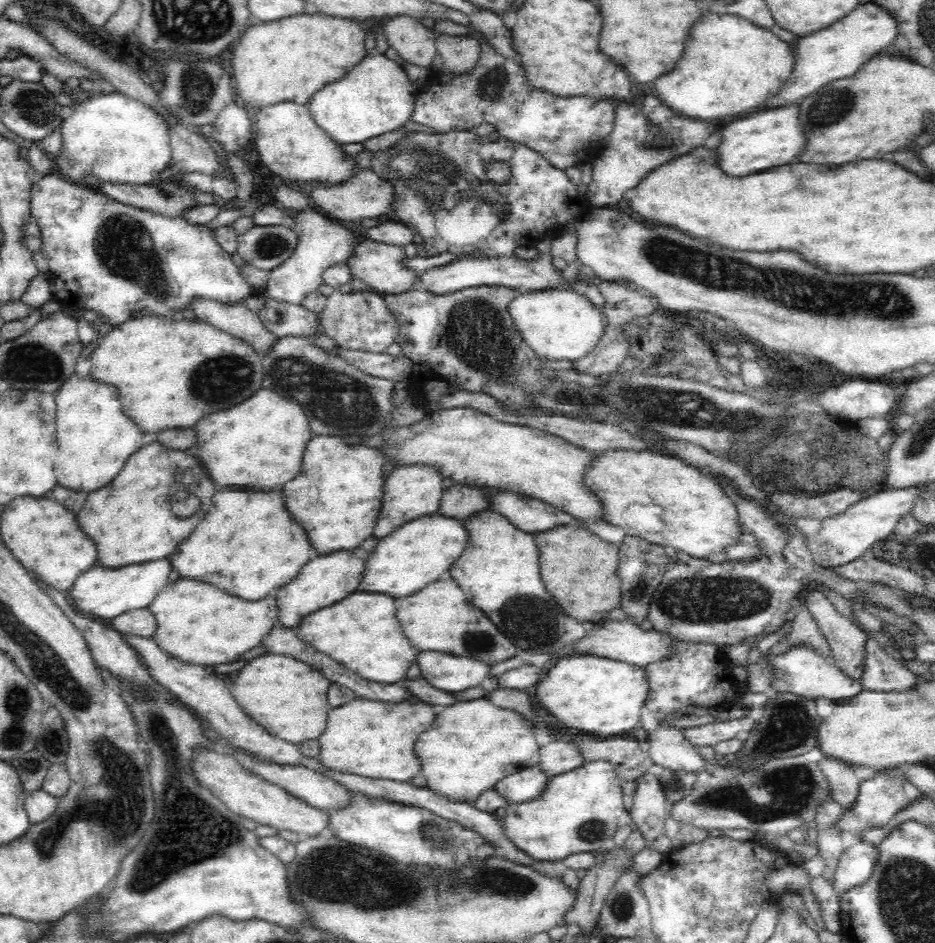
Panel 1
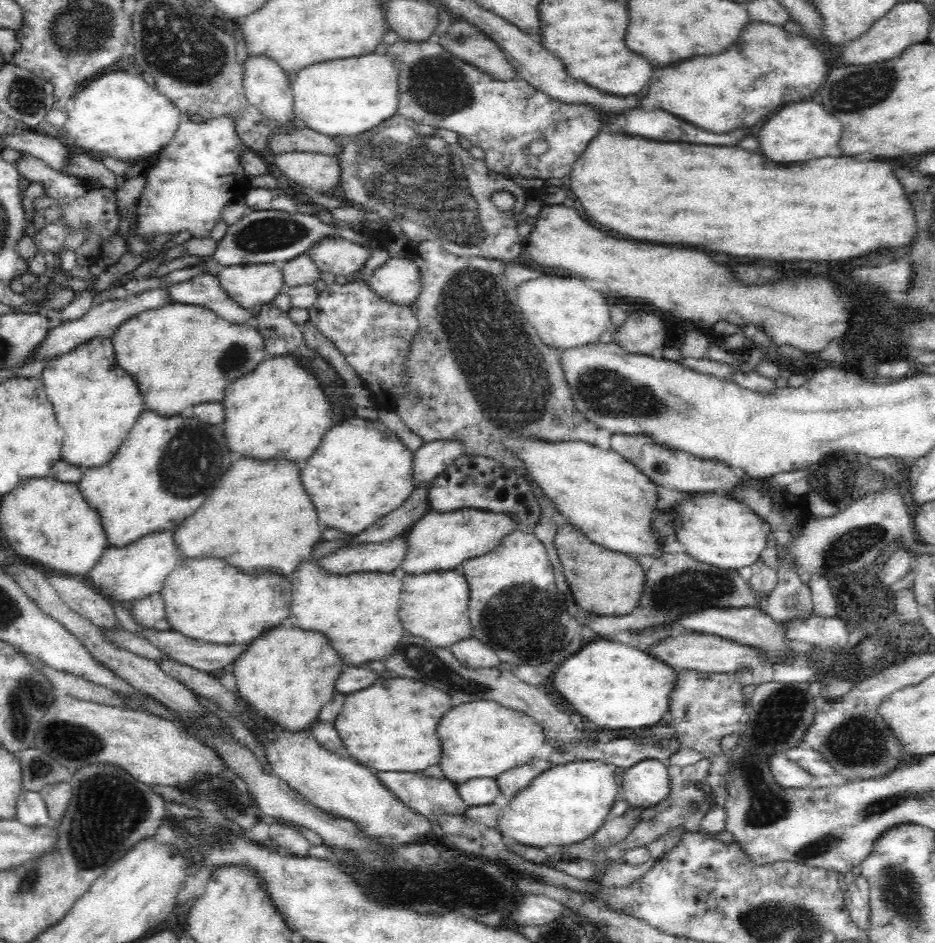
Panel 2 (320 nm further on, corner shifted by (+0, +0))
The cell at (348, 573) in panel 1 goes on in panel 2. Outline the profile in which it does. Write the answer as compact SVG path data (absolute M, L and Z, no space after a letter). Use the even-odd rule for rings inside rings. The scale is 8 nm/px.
M402 534L380 543L362 543L342 547L316 561L325 568L326 572L332 574L398 573L407 552L407 538Z

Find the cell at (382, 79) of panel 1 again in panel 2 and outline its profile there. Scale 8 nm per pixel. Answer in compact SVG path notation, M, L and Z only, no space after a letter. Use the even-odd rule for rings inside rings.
M375 52L308 64L290 77L289 85L293 116L333 138L348 139L370 130L398 108L398 69L389 57Z

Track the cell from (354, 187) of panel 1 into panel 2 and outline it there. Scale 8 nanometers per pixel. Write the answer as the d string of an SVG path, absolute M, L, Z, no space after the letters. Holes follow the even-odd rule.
M282 152L270 157L286 177L324 195L338 195L340 165L334 155L319 152Z

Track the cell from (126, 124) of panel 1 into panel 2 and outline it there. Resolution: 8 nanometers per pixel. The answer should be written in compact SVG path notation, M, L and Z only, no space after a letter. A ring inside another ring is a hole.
M122 70L103 74L96 80L87 80L65 105L67 120L59 130L62 143L85 150L94 156L98 152L120 160L136 160L142 156L150 156L172 140L181 124L181 111L167 96L144 82L142 76L130 76Z

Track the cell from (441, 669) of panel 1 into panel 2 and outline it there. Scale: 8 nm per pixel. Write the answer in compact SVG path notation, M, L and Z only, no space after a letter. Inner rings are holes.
M472 636L451 644L449 649L460 662L472 668L492 668L502 662L491 646Z

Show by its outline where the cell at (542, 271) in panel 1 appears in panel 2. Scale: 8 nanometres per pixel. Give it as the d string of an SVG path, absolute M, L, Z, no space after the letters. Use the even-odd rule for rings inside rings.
M390 257L366 278L366 283L381 299L409 305L420 292L420 273L410 259Z

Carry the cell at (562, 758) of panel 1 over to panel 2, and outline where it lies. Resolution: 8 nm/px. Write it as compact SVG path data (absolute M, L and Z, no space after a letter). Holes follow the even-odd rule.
M534 757L530 762L522 766L516 766L516 768L510 768L506 772L502 772L494 780L496 781L496 785L498 785L501 795L510 800L520 790L530 786L530 782L551 765L548 759Z

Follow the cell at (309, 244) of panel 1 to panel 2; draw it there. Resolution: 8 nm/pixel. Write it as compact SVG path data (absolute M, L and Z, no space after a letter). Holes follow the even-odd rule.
M280 264L222 265L215 276L226 295L245 309L266 304L286 289Z

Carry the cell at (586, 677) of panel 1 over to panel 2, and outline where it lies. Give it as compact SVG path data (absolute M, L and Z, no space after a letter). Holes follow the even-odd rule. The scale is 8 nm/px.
M598 640L598 642L586 643L586 646L582 645L582 648L572 654L572 656L567 656L558 668L554 670L554 678L552 678L552 688L554 692L558 692L561 698L564 698L566 702L570 702L574 706L574 710L577 712L579 719L583 719L592 724L595 728L599 730L612 733L615 728L643 728L646 726L655 725L665 712L669 711L670 693L673 691L677 681L677 671L672 668L669 664L666 664L663 660L652 656L648 650L639 649L637 646L627 645L620 642L610 642L610 640Z

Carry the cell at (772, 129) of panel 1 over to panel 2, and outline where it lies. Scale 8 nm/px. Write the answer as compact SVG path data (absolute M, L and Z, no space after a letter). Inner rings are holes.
M796 102L780 108L774 116L770 116L760 132L760 148L762 154L774 162L794 162L794 160L812 160L828 156L830 148L838 144L842 136L842 124L826 112L826 108L818 102Z

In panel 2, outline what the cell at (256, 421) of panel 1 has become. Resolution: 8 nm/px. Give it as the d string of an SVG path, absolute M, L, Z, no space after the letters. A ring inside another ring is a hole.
M288 354L267 356L250 371L234 380L221 400L225 408L221 427L228 449L235 457L288 459L303 465L338 418L332 416L336 411L324 389L314 374L300 366L298 357Z

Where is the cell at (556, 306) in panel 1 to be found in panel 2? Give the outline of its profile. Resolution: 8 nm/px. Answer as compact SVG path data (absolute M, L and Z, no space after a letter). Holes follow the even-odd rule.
M540 276L527 280L518 287L517 301L529 324L536 330L538 337L546 345L552 345L559 351L595 344L605 331L614 331L610 321L610 307L606 301L606 291L600 286L580 278L562 278L562 276Z

